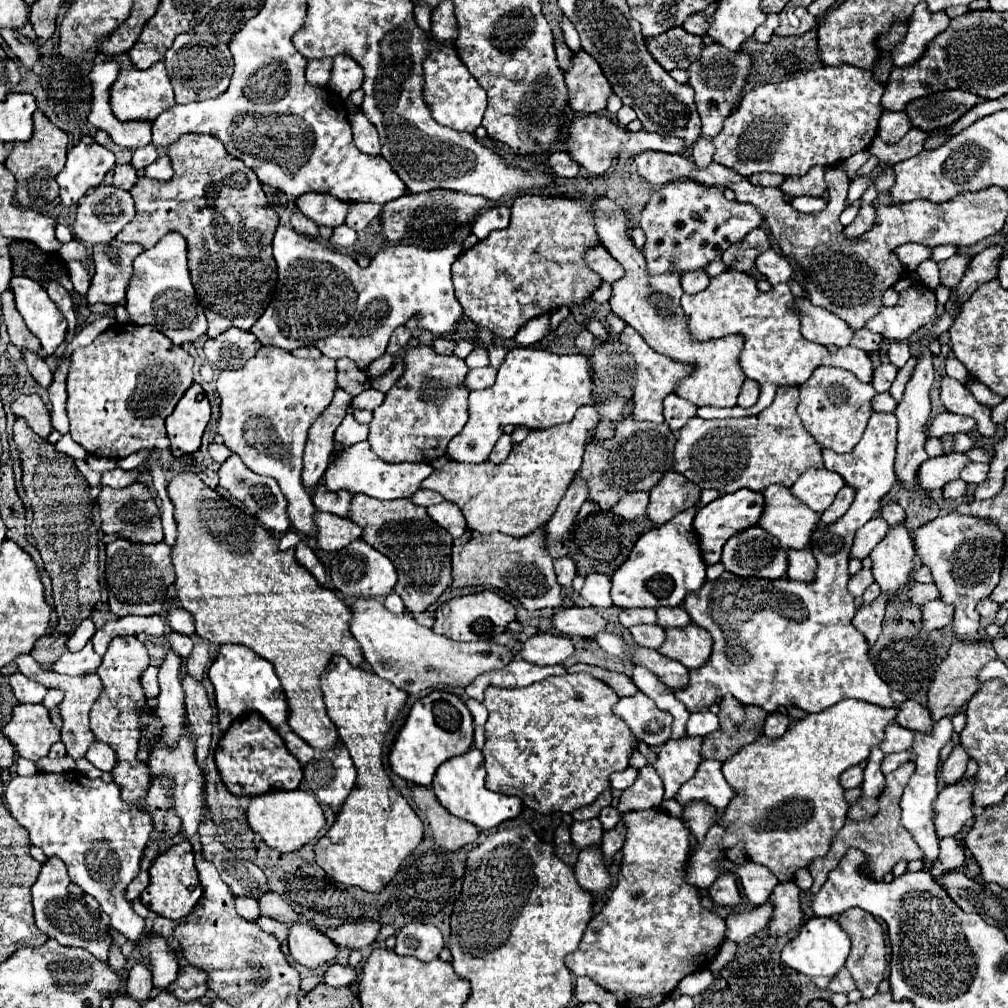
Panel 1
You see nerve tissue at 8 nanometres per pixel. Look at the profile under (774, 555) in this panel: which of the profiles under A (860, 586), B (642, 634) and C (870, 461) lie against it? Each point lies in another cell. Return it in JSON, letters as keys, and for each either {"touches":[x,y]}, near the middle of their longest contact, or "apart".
{"A":"apart","B":"apart","C":{"touches":[754,576]}}

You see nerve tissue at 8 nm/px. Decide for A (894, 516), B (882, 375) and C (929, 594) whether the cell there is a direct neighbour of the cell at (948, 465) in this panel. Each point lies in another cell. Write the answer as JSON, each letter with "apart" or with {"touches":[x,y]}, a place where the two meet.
{"A":"apart","B":"apart","C":"apart"}

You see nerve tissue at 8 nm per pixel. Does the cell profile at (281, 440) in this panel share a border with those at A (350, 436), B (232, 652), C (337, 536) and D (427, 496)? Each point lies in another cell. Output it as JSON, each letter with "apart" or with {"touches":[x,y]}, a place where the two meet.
{"A":"apart","B":"apart","C":{"touches":[315,523]},"D":"apart"}

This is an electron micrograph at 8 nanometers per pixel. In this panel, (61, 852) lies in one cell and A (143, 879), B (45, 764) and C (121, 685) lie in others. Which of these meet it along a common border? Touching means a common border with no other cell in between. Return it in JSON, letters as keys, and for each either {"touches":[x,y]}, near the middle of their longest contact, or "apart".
{"A":{"touches":[127,887]},"B":{"touches":[56,772]},"C":{"touches":[121,797]}}

